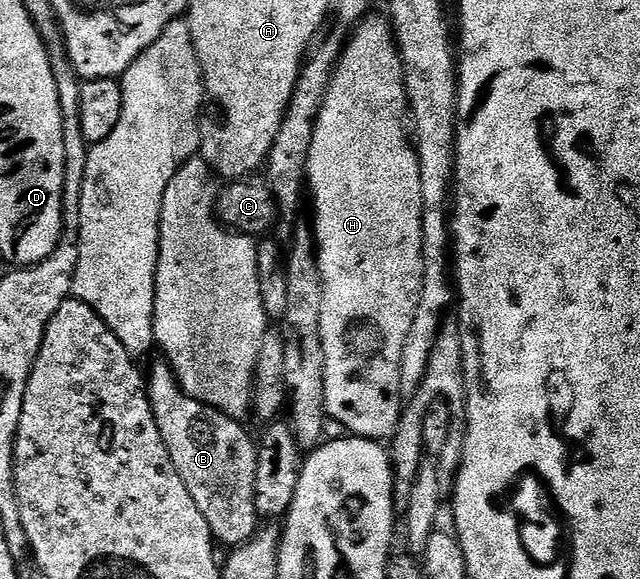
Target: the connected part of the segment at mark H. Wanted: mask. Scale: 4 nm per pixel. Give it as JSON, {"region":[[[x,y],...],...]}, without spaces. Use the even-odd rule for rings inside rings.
{"region":[[[378,17],[365,18],[351,34],[347,40],[344,52],[336,64],[336,68],[332,74],[332,80],[327,87],[327,95],[323,99],[323,104],[320,105],[319,115],[315,121],[315,132],[312,134],[312,145],[308,152],[307,167],[306,167],[306,180],[308,184],[308,195],[314,198],[314,221],[312,221],[314,242],[317,243],[317,256],[319,263],[320,277],[323,281],[323,300],[321,302],[320,310],[320,339],[323,341],[324,353],[324,401],[326,402],[326,414],[331,420],[335,419],[338,423],[343,423],[347,427],[349,434],[354,437],[361,437],[364,439],[377,439],[379,441],[386,441],[391,438],[394,431],[398,427],[398,419],[402,415],[404,408],[404,400],[401,393],[401,353],[404,350],[404,341],[408,336],[408,329],[411,328],[412,319],[416,314],[418,302],[421,299],[422,283],[423,283],[423,269],[422,269],[422,195],[421,195],[421,165],[418,163],[418,154],[415,151],[415,144],[412,142],[411,136],[408,134],[408,104],[406,97],[406,85],[404,79],[405,68],[402,62],[402,56],[399,48],[396,46],[396,37],[394,34],[393,26],[378,18]]]}

